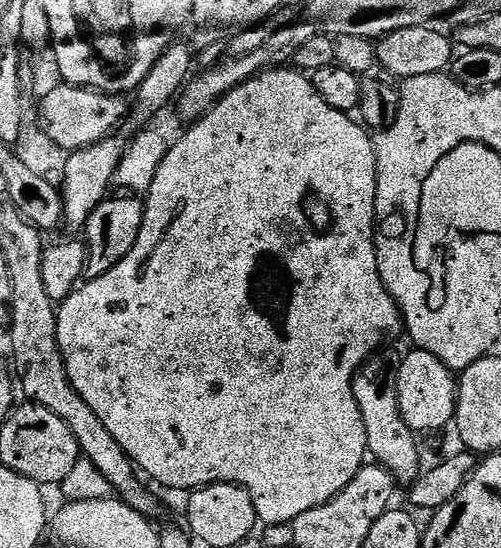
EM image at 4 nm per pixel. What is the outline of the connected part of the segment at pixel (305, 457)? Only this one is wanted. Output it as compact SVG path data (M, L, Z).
M275 66L261 72L259 76L251 76L239 88L231 90L223 100L217 100L205 116L193 121L187 128L190 129L175 144L173 141L167 147L164 162L160 162L160 170L156 170L152 186L144 193L144 222L140 226L140 238L136 238L136 246L132 246L128 258L112 266L112 270L108 270L103 276L87 279L71 292L69 298L61 301L58 308L58 345L64 358L64 366L68 370L70 385L74 387L76 394L80 394L80 398L84 398L88 406L92 406L96 418L100 418L100 422L108 426L108 434L112 434L112 438L120 442L120 446L145 475L147 472L156 483L163 484L166 488L186 488L185 490L206 488L209 484L238 484L248 490L252 506L256 506L256 514L263 525L293 525L294 520L300 518L300 514L304 514L304 510L312 510L328 502L336 494L340 494L340 490L344 490L344 486L348 486L348 482L352 482L352 478L356 478L358 471L367 463L364 418L356 406L354 376L359 368L383 347L382 339L385 338L386 332L394 332L397 328L399 331L402 324L402 314L398 310L398 304L391 298L389 290L380 278L378 251L374 245L374 207L376 206L374 136L353 115L332 110L332 106L328 106L328 102L324 102L324 98L316 94L313 79L293 66Z

